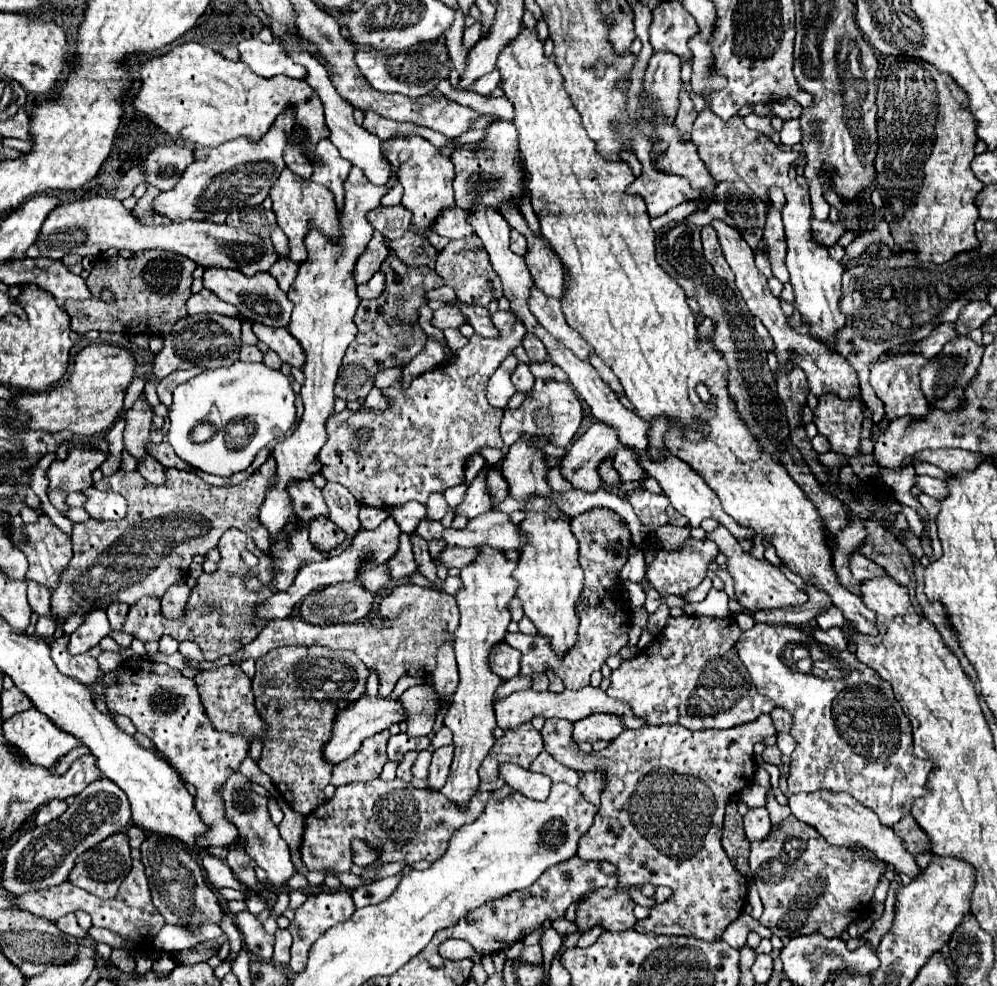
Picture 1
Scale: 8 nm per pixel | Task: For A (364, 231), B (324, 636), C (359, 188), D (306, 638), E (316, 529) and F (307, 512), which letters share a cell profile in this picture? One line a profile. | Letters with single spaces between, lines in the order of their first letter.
A C
B D
E
F

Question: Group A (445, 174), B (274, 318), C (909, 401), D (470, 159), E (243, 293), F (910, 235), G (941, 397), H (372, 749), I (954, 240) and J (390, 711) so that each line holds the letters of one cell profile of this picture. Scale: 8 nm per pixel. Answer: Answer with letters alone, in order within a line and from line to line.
A
B E
C
D
F I
G
H
J

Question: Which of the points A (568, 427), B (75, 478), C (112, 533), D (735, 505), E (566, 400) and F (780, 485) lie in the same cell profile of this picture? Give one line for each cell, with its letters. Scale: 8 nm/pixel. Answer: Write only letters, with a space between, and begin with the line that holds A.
A E
B
C
D F

